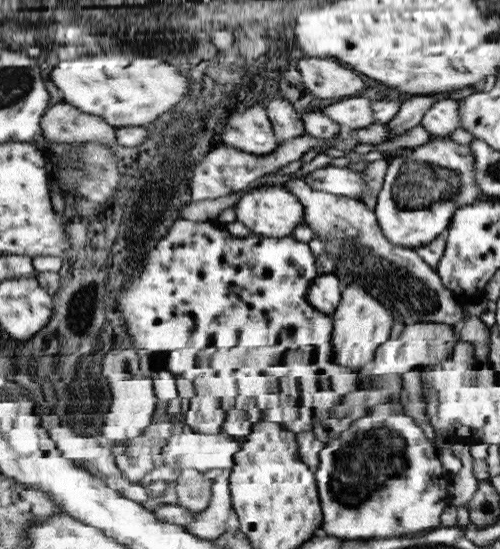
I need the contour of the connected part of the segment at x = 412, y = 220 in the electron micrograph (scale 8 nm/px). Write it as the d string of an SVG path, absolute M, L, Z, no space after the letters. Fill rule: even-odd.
M429 136L429 140L415 148L403 148L387 160L387 170L383 176L382 187L377 193L374 215L380 226L381 235L395 247L417 249L432 242L447 230L453 212L469 202L475 202L479 190L473 182L473 154L467 144L457 144L451 138Z

